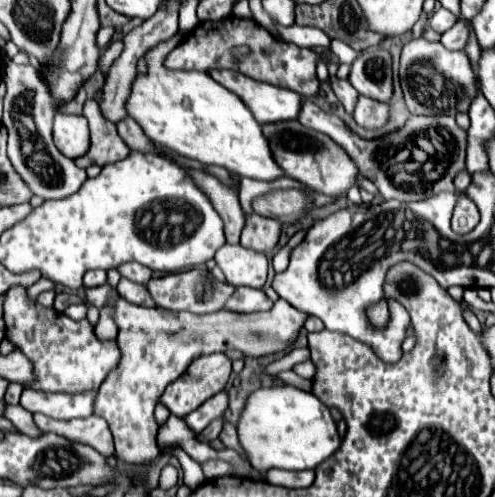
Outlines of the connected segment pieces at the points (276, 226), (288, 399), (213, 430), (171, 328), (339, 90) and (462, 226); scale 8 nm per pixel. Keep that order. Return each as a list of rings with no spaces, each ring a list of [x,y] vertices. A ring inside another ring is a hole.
[[[247,214],[245,226],[241,232],[241,246],[257,250],[257,252],[269,252],[281,234],[281,224],[275,218],[265,218],[259,214]]]
[[[289,384],[257,388],[255,392],[251,392],[239,416],[237,434],[247,460],[259,472],[267,472],[271,468],[317,468],[341,446],[341,438],[337,434],[337,426],[329,414],[329,408],[311,392]]]
[[[224,417],[217,418],[217,420],[211,422],[203,432],[196,434],[196,438],[200,442],[207,442],[217,438],[223,428],[224,420]]]
[[[111,284],[85,288],[85,298],[95,308],[105,308],[113,300],[111,318],[119,328],[117,348],[121,352],[119,364],[97,390],[93,414],[107,420],[115,442],[115,456],[123,462],[149,462],[159,456],[155,406],[163,390],[177,380],[189,364],[205,354],[241,350],[245,356],[261,358],[277,354],[289,348],[305,320],[307,314],[299,312],[285,300],[277,300],[271,310],[263,314],[243,314],[243,312],[213,312],[213,314],[191,314],[191,312],[171,312],[165,308],[135,306],[119,296]]]
[[[329,78],[331,80],[331,84],[333,84],[333,92],[337,94],[337,98],[339,98],[339,102],[343,104],[343,108],[345,108],[345,112],[349,114],[349,116],[353,116],[353,110],[355,110],[355,106],[357,106],[357,100],[359,100],[359,92],[355,92],[355,88],[351,88],[351,84],[349,84],[349,80],[339,80],[339,78]]]
[[[465,196],[459,198],[459,204],[455,206],[451,224],[453,224],[453,232],[457,232],[457,234],[471,232],[471,228],[475,228],[479,224],[479,210],[477,210],[477,206],[471,204],[471,200],[467,200]]]

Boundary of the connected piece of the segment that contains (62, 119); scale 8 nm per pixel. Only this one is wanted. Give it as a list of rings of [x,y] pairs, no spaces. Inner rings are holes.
[[[57,112],[55,126],[53,126],[53,140],[63,156],[67,156],[71,160],[85,156],[87,148],[89,148],[87,118]]]

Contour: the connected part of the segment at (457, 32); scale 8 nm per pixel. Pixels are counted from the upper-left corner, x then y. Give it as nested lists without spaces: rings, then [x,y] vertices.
[[[469,20],[457,22],[451,30],[447,30],[441,36],[441,44],[445,44],[445,48],[451,48],[451,50],[463,50],[467,46],[469,32],[471,32],[471,22]]]

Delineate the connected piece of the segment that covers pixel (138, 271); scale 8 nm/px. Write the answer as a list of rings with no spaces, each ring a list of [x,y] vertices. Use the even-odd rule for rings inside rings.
[[[125,262],[121,266],[117,266],[117,272],[131,280],[131,282],[137,282],[137,284],[147,284],[149,278],[151,278],[151,270],[139,262]]]

